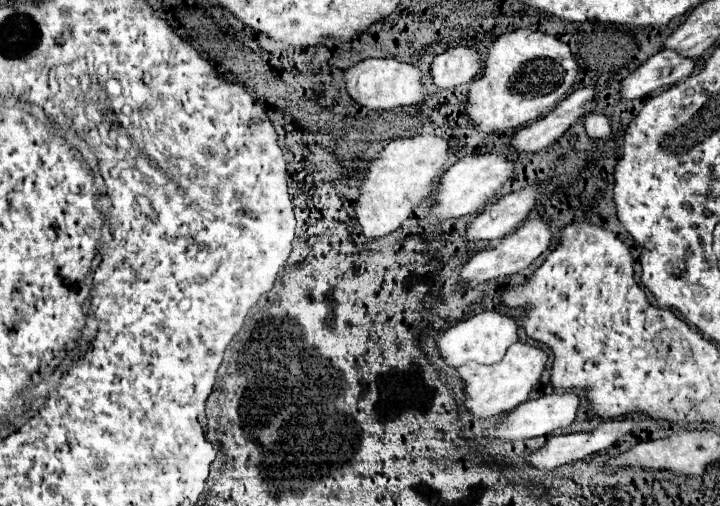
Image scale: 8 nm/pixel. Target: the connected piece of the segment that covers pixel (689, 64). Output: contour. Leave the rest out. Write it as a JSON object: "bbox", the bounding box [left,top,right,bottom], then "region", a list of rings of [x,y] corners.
{"bbox":[620,50,694,102],"region":[[[660,50],[620,80],[620,102],[640,100],[658,88],[672,86],[694,72],[694,60],[688,60],[676,52]]]}

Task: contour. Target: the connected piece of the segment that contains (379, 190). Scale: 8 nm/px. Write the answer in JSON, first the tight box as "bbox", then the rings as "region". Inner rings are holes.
{"bbox":[356,134,450,240],"region":[[[430,134],[394,138],[378,152],[368,166],[368,174],[356,200],[356,218],[368,240],[382,238],[398,230],[400,224],[414,214],[416,206],[434,192],[446,164],[446,154],[450,154],[448,142]]]}

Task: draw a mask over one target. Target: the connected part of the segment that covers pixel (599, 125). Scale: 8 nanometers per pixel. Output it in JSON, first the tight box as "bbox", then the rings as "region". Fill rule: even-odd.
{"bbox":[584,112,610,140],"region":[[[590,112],[584,116],[584,128],[590,138],[604,140],[610,136],[610,118],[604,112]]]}

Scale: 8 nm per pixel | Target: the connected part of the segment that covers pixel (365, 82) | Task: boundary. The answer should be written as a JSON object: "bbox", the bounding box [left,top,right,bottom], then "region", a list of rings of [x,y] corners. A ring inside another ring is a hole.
{"bbox":[344,58,426,110],"region":[[[378,58],[362,60],[344,72],[344,84],[348,96],[360,106],[370,110],[390,110],[398,106],[410,106],[426,98],[426,92],[422,90],[422,72],[398,60],[378,60]]]}

